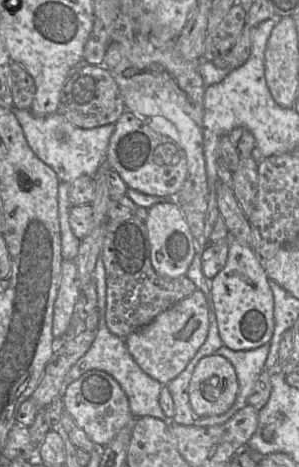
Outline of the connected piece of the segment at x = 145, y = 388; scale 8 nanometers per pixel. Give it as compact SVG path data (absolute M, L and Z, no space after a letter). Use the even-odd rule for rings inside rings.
M102 250L96 262L94 281L96 283L97 310L99 312L96 337L89 350L71 367L70 371L65 376L64 382L62 383L62 391L64 391L70 383L80 378L84 373L90 370L102 370L119 383L128 398L130 411L135 418L151 416L164 421L172 420L165 416L159 404L159 394L163 385L147 375L138 366L129 353L125 340L112 334L107 327L105 320L107 286Z

